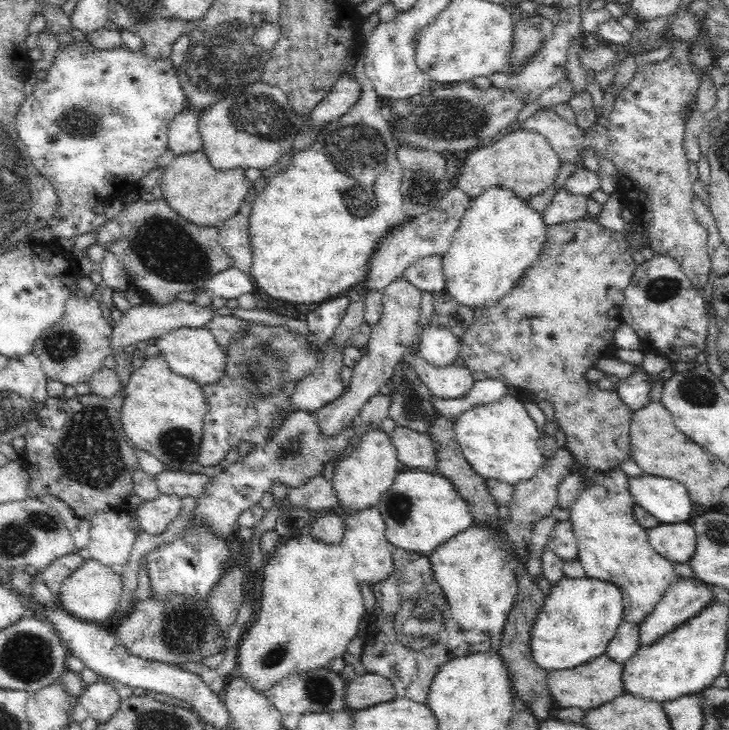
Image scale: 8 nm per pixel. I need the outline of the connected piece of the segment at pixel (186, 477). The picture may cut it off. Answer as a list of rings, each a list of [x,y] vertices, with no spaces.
[[[162,470],[154,476],[161,494],[176,495],[182,498],[200,498],[210,482],[210,475],[191,472]]]

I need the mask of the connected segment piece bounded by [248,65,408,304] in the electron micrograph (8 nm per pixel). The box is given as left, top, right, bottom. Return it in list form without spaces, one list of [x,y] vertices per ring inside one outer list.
[[[361,65],[356,66],[354,77],[361,85],[358,102],[346,114],[320,129],[310,141],[310,146],[296,152],[287,168],[268,179],[267,185],[251,202],[248,226],[253,257],[248,275],[264,294],[284,303],[324,303],[350,294],[358,282],[367,279],[366,264],[370,254],[376,250],[376,244],[382,242],[380,236],[383,239],[393,228],[408,220],[401,193],[402,167],[397,159],[398,144],[391,135],[389,123],[377,107],[376,90]]]

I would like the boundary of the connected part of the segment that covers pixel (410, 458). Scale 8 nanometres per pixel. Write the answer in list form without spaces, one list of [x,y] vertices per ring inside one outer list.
[[[395,426],[388,434],[396,449],[397,459],[408,469],[437,472],[437,456],[429,435],[420,434],[405,427]]]

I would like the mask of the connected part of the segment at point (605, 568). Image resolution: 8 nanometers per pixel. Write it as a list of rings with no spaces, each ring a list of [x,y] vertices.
[[[574,460],[571,474],[583,480],[583,487],[569,508],[569,519],[578,539],[577,560],[582,563],[586,577],[608,581],[620,589],[623,596],[621,620],[640,625],[656,608],[668,585],[679,579],[674,564],[652,550],[647,529],[636,522],[631,509],[633,498],[628,490],[629,477],[620,465],[607,471],[594,471]]]

